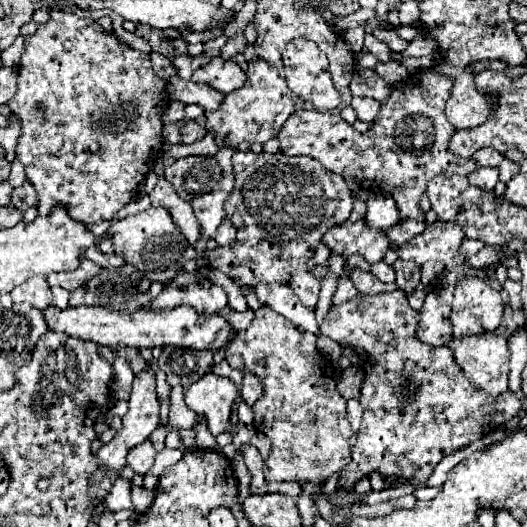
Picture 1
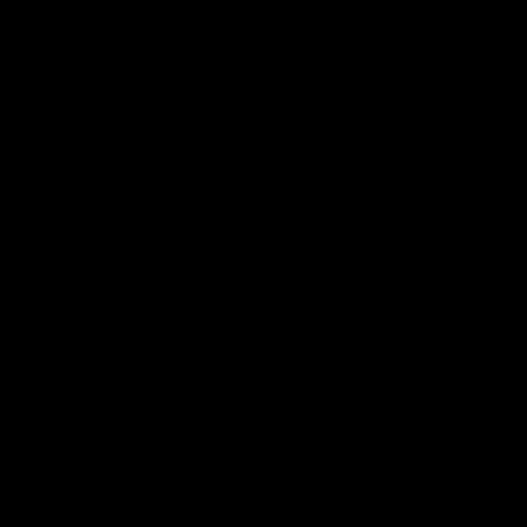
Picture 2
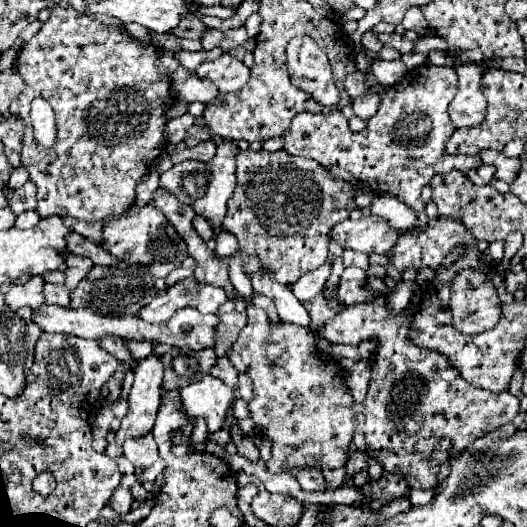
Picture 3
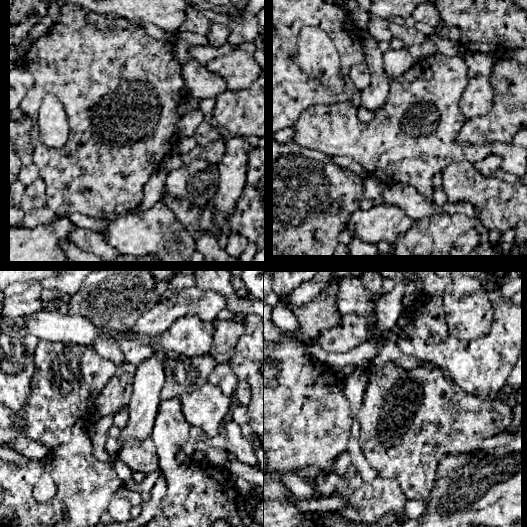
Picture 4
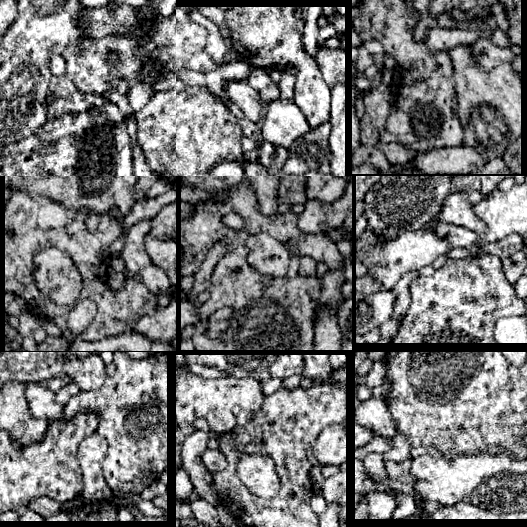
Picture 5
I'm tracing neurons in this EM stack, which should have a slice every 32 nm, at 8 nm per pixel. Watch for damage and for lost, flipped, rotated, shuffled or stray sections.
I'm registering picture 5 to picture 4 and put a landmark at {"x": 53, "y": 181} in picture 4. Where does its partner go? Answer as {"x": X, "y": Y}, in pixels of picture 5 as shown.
{"x": 501, "y": 284}

